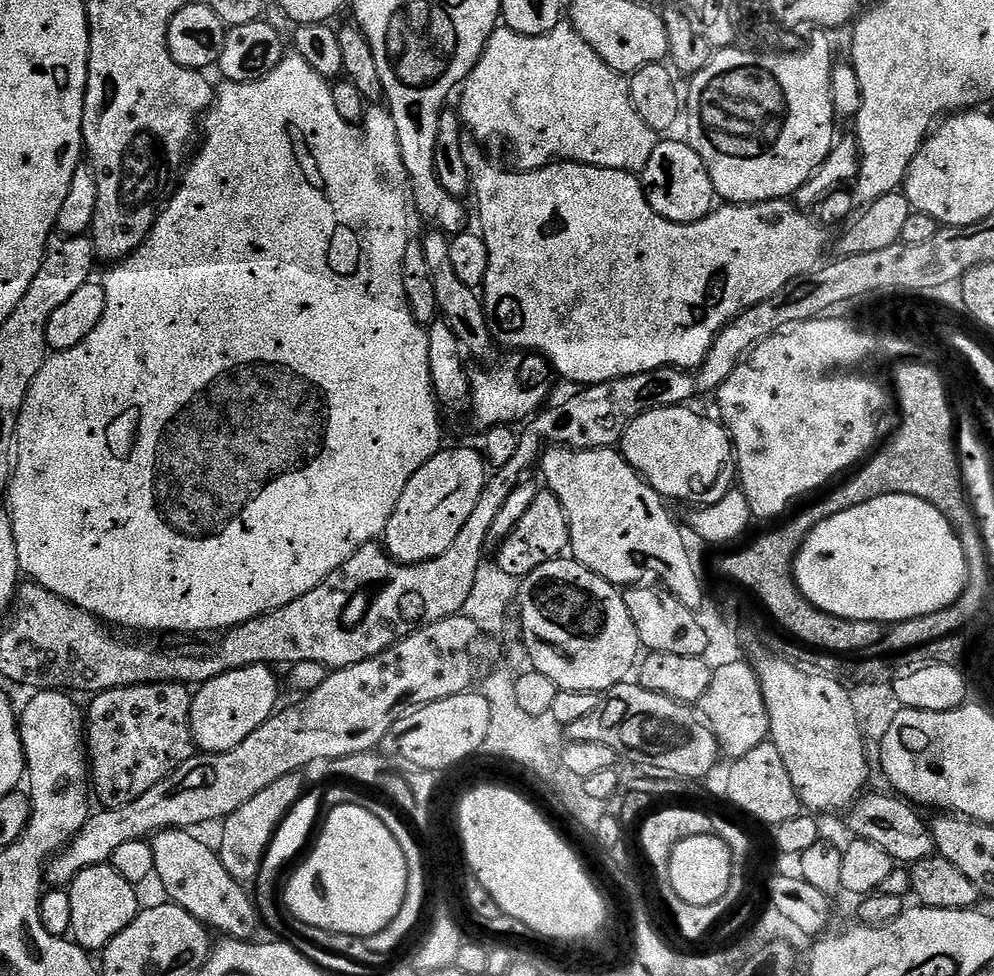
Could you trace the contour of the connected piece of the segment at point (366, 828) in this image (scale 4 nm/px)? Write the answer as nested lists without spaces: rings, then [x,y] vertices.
[[[340,802],[337,805],[329,816],[327,813],[323,817],[322,827],[310,851],[295,865],[294,871],[287,877],[288,888],[286,884],[282,892],[282,900],[286,908],[293,912],[293,917],[304,924],[327,932],[337,932],[340,936],[353,938],[373,936],[386,926],[390,926],[398,910],[402,910],[402,902],[406,898],[408,889],[406,858],[398,847],[398,842],[394,842],[394,834],[390,834],[390,830],[382,826],[382,818],[374,818],[370,810],[357,804]]]

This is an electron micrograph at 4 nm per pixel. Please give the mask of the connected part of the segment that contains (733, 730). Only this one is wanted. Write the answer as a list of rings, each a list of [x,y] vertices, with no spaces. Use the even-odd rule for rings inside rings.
[[[741,658],[730,662],[730,666],[718,666],[713,668],[710,686],[702,694],[698,705],[699,715],[702,717],[708,729],[714,734],[714,738],[720,744],[720,751],[729,761],[742,758],[754,750],[754,746],[765,743],[769,739],[768,711],[762,698],[760,689],[760,679],[756,676],[756,669],[751,663],[747,664],[747,659]]]

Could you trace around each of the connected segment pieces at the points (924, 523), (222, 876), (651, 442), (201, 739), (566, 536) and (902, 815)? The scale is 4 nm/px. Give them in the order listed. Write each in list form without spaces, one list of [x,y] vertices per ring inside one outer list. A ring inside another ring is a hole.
[[[890,494],[879,496],[862,506],[854,506],[850,510],[842,510],[842,514],[834,514],[826,518],[818,526],[810,530],[810,534],[796,553],[796,559],[792,565],[792,574],[796,578],[796,585],[800,592],[818,610],[826,614],[834,614],[838,618],[847,620],[876,620],[885,626],[893,626],[906,619],[921,618],[926,614],[941,612],[948,608],[964,593],[964,587],[968,585],[969,553],[962,550],[962,542],[956,531],[950,526],[950,522],[930,502],[922,502],[922,498],[914,498],[906,494]]]
[[[167,828],[165,832],[155,833],[151,837],[150,843],[154,850],[154,876],[164,887],[164,892],[169,901],[178,906],[182,906],[190,914],[194,914],[194,918],[198,918],[209,929],[217,928],[224,938],[234,940],[246,940],[253,934],[252,931],[256,928],[256,915],[258,909],[254,903],[253,897],[244,893],[245,885],[230,876],[226,872],[226,868],[222,866],[222,862],[217,856],[217,849],[211,844],[203,844],[196,837],[197,833],[192,830],[183,828]]]
[[[692,406],[652,408],[628,423],[618,451],[665,501],[689,500],[692,506],[713,504],[734,488],[733,481],[728,481],[728,475],[734,472],[732,438],[723,423],[713,420],[699,416]]]
[[[251,664],[215,676],[195,689],[190,722],[192,740],[201,753],[234,750],[234,746],[246,742],[262,722],[272,717],[278,708],[276,699],[280,696],[280,684],[272,672],[275,671],[267,664]]]
[[[547,490],[537,491],[534,502],[530,502],[530,510],[522,514],[518,524],[510,530],[505,540],[499,541],[494,565],[502,573],[513,578],[528,576],[538,566],[542,566],[551,560],[559,560],[569,551],[572,539],[568,519],[562,510],[562,504],[558,498]]]
[[[892,794],[868,795],[861,795],[860,799],[847,809],[848,828],[853,837],[882,846],[882,850],[886,850],[886,854],[890,854],[893,861],[904,866],[917,864],[919,860],[926,860],[936,852],[931,827],[920,821],[921,813],[911,803]]]

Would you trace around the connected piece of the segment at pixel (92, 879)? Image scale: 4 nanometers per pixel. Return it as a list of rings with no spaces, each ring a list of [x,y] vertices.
[[[111,863],[82,870],[72,879],[72,883],[67,885],[66,891],[70,898],[71,939],[89,954],[103,953],[105,946],[118,934],[122,934],[122,930],[126,930],[126,926],[130,926],[130,922],[134,922],[136,915],[142,911],[140,896],[136,893],[139,892],[137,885],[126,882],[126,878],[122,878],[122,874],[118,874],[118,870],[114,870]]]

